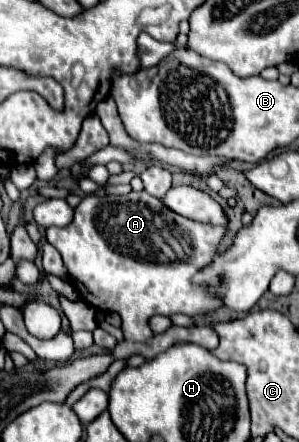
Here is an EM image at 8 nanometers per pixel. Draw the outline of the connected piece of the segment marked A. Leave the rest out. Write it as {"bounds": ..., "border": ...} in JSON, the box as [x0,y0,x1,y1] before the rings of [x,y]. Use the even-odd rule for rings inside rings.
{"bounds":[47,191,225,341],"border":[[[133,191],[129,195],[87,195],[75,207],[73,221],[59,229],[47,227],[47,241],[61,253],[65,269],[77,287],[77,295],[87,305],[99,311],[115,311],[121,315],[121,331],[125,339],[149,341],[155,333],[149,329],[147,319],[153,315],[203,315],[217,311],[223,303],[207,293],[199,285],[191,285],[191,277],[207,267],[217,251],[217,245],[225,233],[219,225],[199,225],[197,221],[187,221],[177,213],[165,209],[163,201],[151,197],[145,191]]]}

